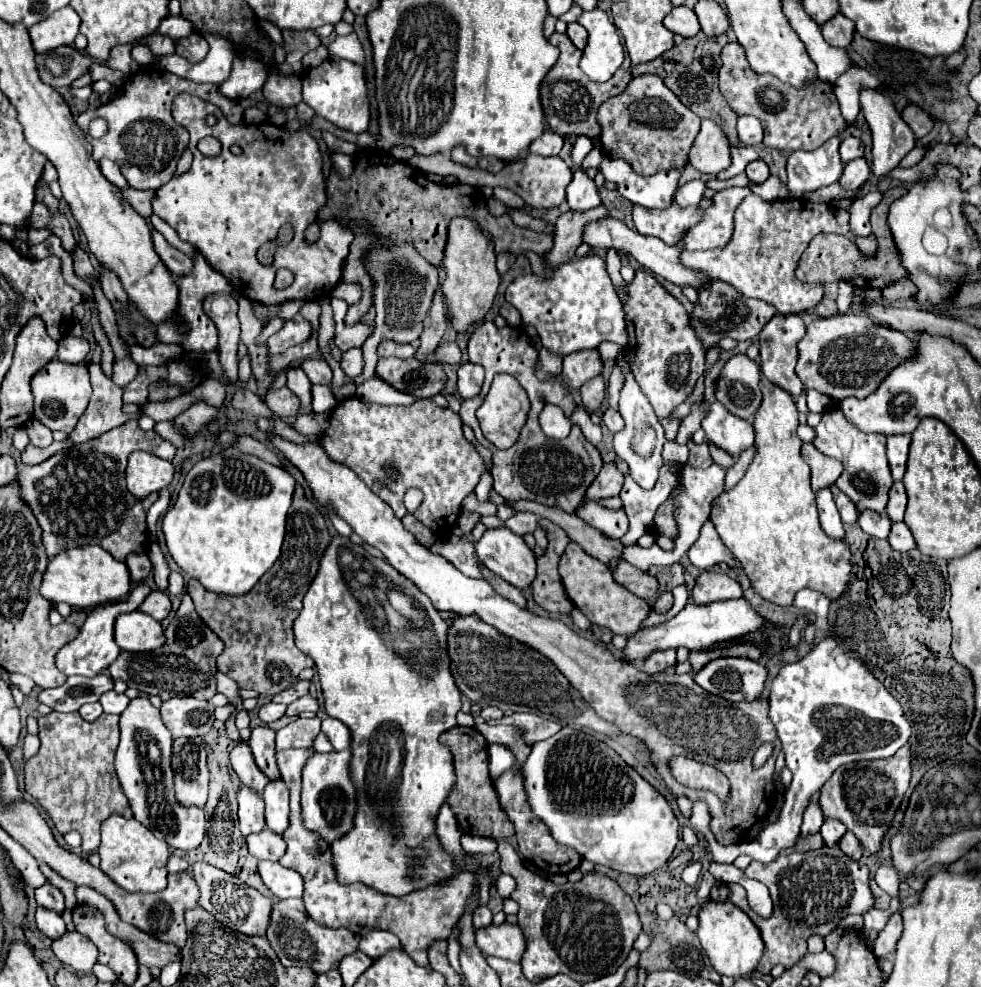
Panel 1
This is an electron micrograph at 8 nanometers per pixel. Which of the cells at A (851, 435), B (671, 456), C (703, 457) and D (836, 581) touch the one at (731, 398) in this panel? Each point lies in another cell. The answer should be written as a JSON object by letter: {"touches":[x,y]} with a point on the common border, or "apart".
{"A":"apart","B":"apart","C":"apart","D":{"touches":[762,397]}}

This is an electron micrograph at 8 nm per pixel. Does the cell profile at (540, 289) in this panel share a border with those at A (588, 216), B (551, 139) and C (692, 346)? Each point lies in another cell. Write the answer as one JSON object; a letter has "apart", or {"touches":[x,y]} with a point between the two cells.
{"A":{"touches":[563,263]},"B":"apart","C":{"touches":[624,324]}}

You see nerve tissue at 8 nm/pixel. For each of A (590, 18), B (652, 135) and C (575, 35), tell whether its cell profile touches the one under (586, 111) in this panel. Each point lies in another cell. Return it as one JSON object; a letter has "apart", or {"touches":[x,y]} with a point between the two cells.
{"A":{"touches":[589,78]},"B":{"touches":[604,103]},"C":{"touches":[572,43]}}

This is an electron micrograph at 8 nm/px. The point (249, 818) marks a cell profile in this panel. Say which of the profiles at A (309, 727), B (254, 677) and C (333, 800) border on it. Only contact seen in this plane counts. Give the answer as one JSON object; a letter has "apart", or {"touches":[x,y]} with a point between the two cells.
{"A":"apart","B":"apart","C":"apart"}

